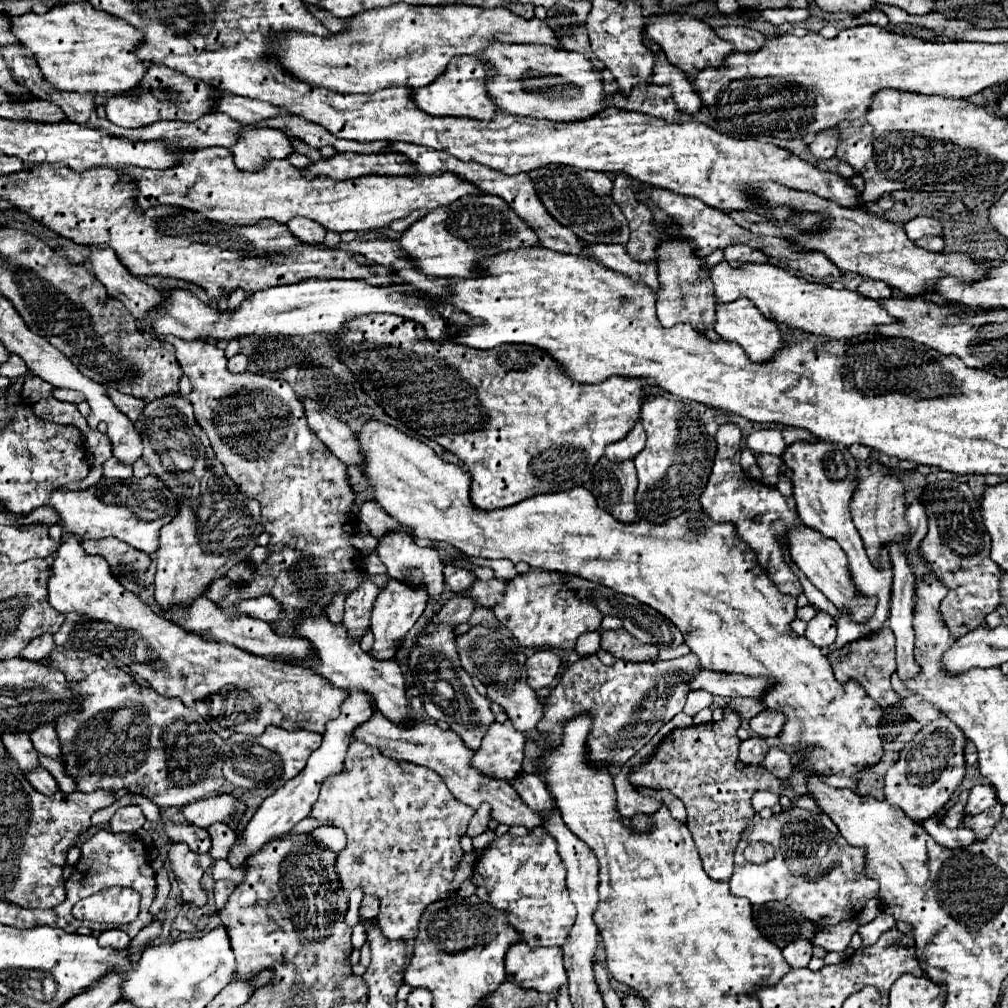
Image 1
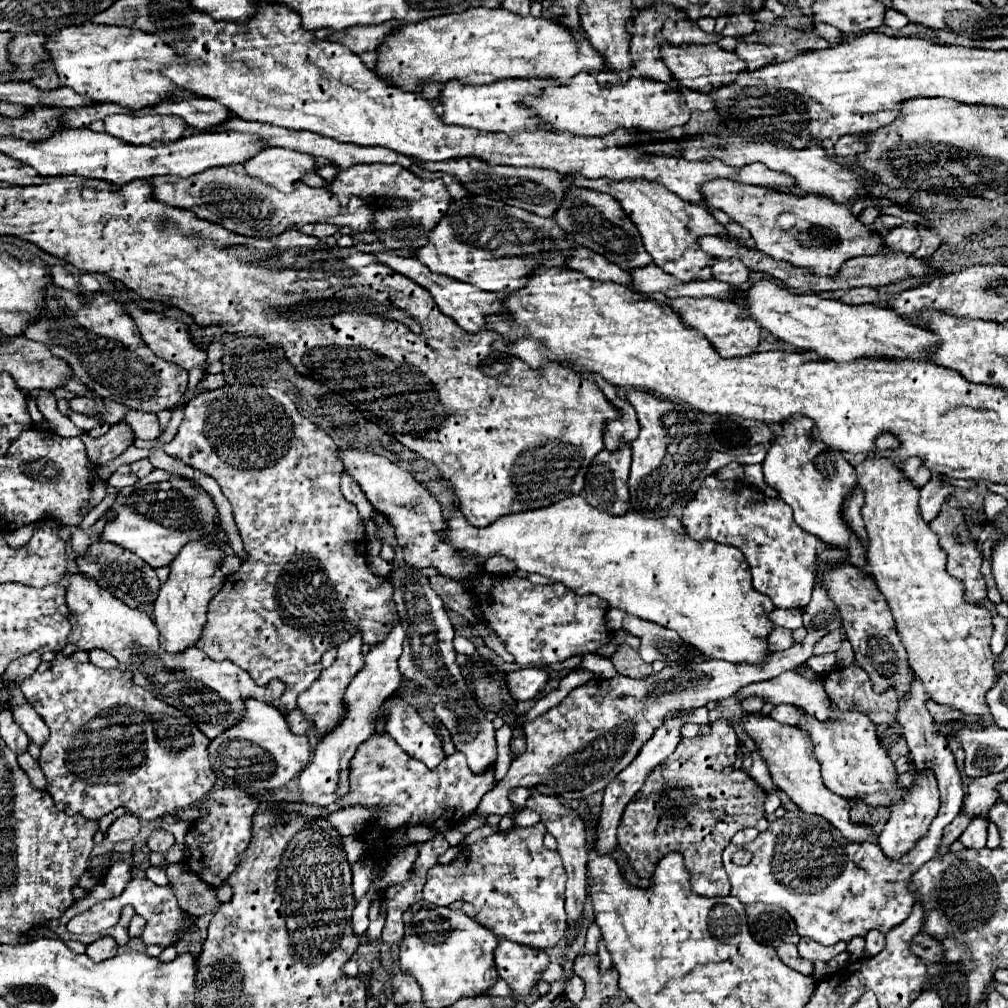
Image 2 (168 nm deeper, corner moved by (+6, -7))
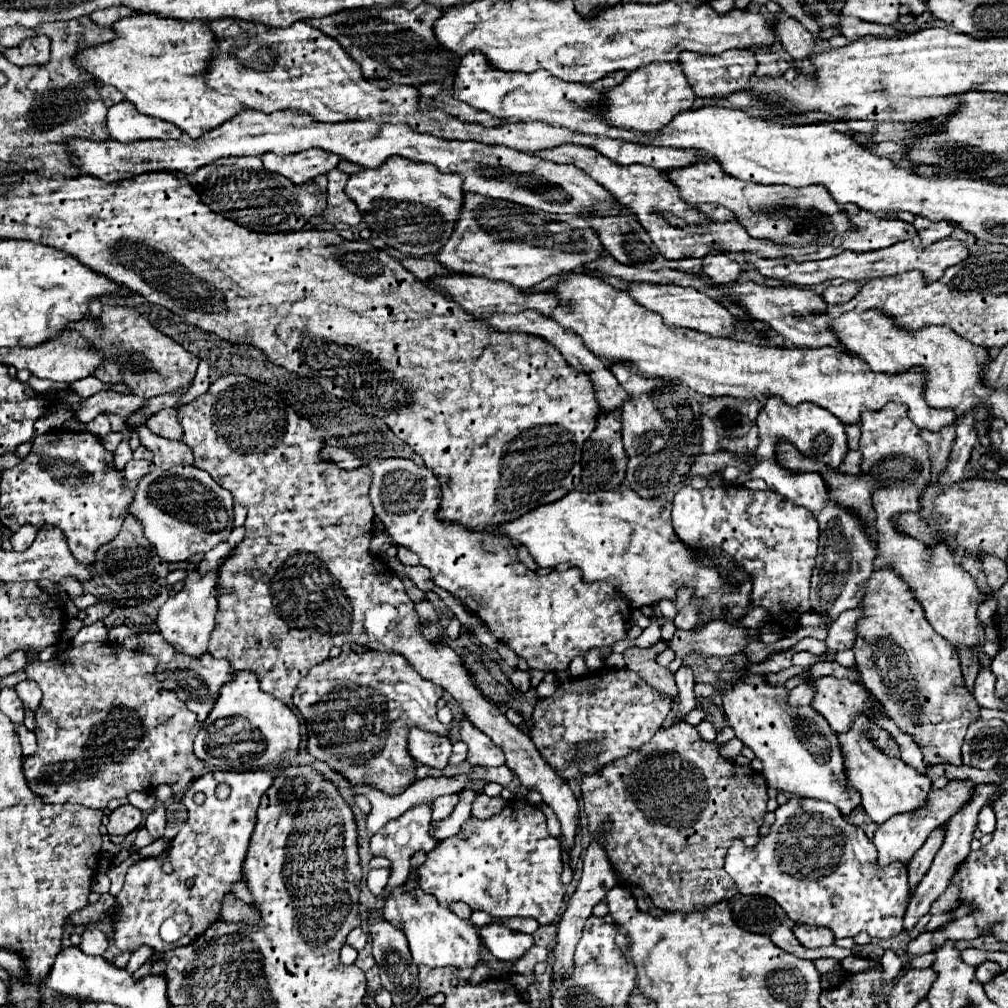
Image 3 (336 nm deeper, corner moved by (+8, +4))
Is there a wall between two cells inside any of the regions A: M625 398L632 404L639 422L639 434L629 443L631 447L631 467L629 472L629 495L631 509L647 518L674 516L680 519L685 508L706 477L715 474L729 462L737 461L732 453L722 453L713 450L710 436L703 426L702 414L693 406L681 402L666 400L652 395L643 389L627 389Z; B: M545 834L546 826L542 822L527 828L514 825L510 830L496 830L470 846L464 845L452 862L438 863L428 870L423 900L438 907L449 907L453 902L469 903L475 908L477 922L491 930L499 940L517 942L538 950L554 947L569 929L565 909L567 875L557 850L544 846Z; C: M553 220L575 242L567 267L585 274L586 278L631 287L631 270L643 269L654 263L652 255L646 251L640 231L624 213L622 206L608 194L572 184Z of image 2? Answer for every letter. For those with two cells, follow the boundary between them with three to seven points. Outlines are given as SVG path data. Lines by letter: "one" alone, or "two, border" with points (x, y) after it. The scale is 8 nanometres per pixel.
A: one
B: one
C: two, border (575, 245), (585, 246), (599, 253), (605, 259), (617, 264), (630, 273)

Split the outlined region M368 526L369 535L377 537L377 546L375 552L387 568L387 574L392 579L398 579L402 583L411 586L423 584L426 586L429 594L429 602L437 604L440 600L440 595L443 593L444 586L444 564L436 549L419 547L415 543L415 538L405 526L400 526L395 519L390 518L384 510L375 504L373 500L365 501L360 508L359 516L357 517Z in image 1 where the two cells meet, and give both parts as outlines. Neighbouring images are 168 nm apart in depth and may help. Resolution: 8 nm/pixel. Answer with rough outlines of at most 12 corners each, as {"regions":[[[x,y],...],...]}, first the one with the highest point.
{"regions":[[[373,500],[362,504],[357,518],[378,538],[388,529],[408,531]],[[388,529],[375,552],[392,579],[423,584],[437,604],[444,564],[411,532]]]}

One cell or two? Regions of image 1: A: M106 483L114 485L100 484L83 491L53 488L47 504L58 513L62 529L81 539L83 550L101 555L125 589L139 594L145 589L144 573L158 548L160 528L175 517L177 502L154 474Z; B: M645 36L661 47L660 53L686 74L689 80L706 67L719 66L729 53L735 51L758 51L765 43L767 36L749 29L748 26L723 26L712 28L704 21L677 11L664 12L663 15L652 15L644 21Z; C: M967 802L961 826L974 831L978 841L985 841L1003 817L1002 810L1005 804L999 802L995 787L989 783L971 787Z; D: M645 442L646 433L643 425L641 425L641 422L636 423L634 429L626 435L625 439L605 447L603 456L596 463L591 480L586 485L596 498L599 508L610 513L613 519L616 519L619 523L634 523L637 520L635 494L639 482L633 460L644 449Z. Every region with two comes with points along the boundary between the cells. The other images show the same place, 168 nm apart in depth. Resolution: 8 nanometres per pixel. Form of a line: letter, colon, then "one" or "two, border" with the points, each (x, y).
A: two, border (81, 540), (105, 537), (119, 538), (151, 557)
B: two, border (715, 28), (714, 33), (727, 41), (735, 50)
C: two, border (999, 802), (986, 811), (964, 814)
D: two, border (603, 456), (616, 463), (632, 460)

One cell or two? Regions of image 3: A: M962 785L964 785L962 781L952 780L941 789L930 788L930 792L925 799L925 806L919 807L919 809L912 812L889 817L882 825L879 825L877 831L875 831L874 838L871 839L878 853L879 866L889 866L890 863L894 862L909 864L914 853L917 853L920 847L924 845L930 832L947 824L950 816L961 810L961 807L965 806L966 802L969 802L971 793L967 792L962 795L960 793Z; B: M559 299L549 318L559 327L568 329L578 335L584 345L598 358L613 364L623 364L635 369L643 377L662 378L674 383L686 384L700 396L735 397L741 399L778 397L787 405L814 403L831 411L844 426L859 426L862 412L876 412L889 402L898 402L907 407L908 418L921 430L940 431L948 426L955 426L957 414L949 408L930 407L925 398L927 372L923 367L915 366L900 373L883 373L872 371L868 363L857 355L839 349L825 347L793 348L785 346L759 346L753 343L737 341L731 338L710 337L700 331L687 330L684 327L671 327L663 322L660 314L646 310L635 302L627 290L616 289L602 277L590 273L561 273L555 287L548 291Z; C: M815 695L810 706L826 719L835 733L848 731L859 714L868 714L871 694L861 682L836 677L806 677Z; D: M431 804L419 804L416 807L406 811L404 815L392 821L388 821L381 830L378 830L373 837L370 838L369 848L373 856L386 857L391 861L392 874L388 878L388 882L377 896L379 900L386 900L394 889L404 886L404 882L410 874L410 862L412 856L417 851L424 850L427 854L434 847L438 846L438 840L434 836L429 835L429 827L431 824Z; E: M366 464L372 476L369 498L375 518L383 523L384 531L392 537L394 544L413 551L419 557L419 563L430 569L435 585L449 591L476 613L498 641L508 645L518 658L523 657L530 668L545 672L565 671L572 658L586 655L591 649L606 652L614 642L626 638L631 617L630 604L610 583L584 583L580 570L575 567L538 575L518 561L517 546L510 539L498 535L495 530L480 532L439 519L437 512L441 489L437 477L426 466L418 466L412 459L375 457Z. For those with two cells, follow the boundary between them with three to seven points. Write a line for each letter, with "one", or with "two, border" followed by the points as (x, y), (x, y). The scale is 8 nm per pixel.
A: one
B: one
C: one
D: one
E: one

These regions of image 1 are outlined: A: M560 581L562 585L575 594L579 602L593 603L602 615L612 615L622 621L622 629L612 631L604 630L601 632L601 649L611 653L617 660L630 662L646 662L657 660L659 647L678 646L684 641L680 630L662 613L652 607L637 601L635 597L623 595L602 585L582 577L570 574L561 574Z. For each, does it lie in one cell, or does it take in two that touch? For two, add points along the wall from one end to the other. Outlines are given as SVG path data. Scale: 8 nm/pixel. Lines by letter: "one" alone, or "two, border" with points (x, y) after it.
A: two, border (622, 628), (625, 628), (640, 642), (654, 644), (658, 648)

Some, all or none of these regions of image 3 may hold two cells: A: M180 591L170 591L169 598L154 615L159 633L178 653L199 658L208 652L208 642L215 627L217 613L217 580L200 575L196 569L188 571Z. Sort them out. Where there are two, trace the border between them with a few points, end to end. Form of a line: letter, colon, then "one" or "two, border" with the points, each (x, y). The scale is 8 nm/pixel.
A: one

